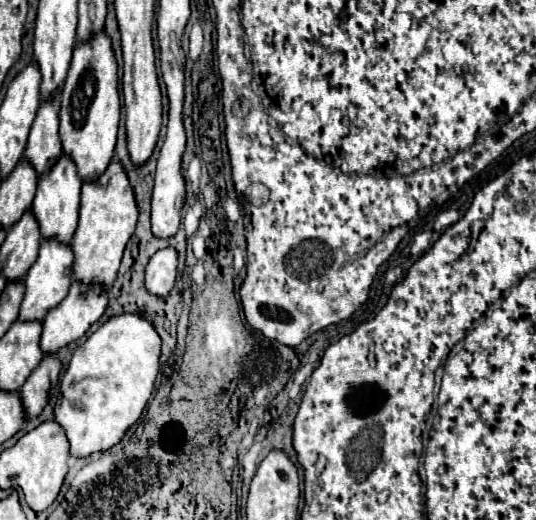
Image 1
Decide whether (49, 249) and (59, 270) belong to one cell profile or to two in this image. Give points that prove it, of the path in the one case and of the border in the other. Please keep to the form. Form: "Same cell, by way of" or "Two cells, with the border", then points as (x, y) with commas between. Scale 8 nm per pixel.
Same cell, by way of (58, 258)

